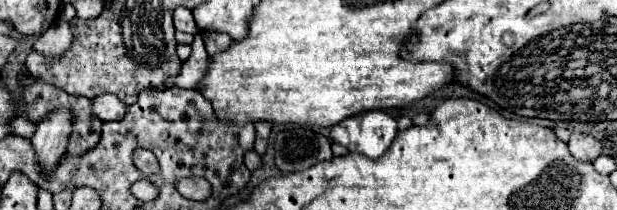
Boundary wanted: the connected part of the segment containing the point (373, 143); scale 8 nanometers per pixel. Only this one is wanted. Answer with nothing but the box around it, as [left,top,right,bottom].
[331,111,397,157]

